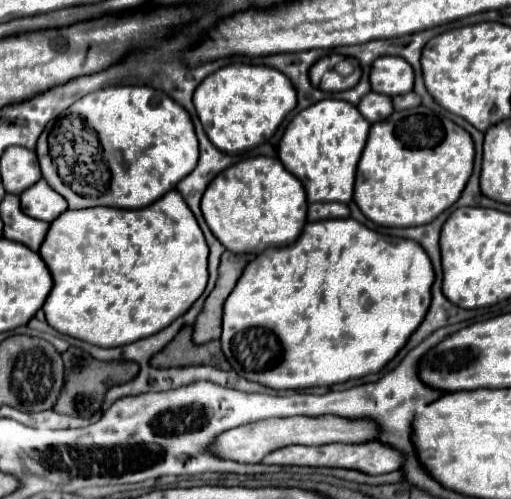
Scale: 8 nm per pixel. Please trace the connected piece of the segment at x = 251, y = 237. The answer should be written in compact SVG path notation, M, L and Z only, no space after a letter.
M248 157L244 161L238 161L224 169L224 173L218 173L212 183L208 183L208 189L204 191L202 197L202 213L206 219L206 225L214 233L214 237L232 253L260 253L266 247L280 247L280 245L290 245L296 241L304 227L306 219L306 193L300 181L292 177L284 169L284 165L274 159L274 157Z

